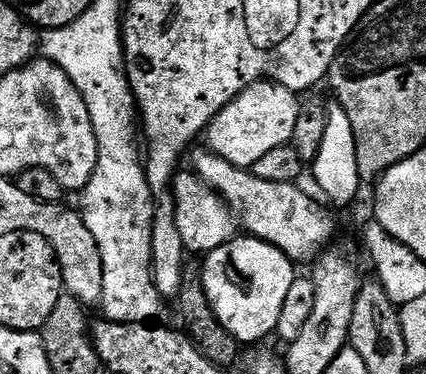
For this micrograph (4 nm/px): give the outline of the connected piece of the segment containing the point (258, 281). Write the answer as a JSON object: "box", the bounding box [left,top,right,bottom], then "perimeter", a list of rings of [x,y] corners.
{"box":[202,234,298,346],"perimeter":[[[244,234],[207,253],[202,267],[212,309],[233,338],[241,345],[252,346],[263,341],[260,340],[263,336],[271,337],[275,333],[278,314],[282,314],[282,302],[286,302],[286,290],[290,290],[298,275],[287,254],[265,240]]]}

